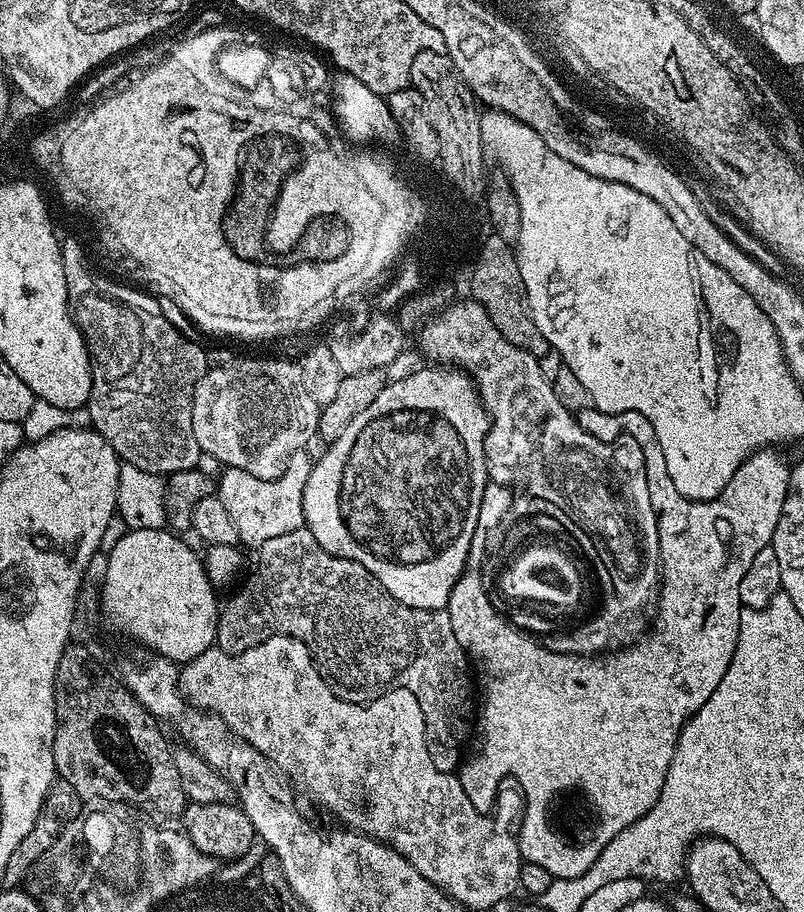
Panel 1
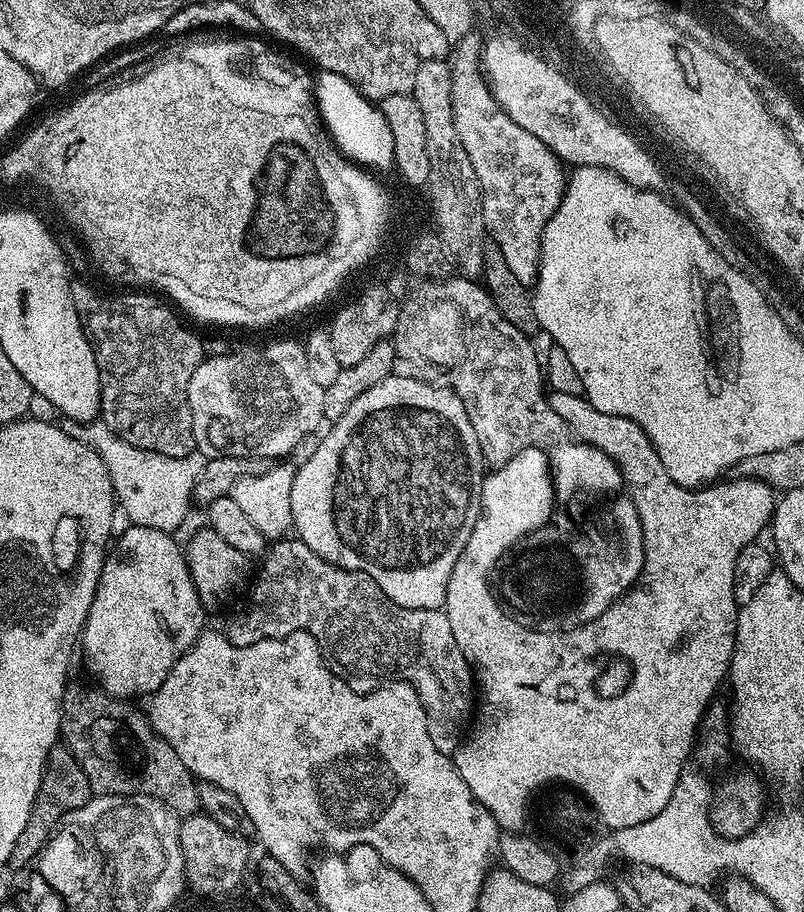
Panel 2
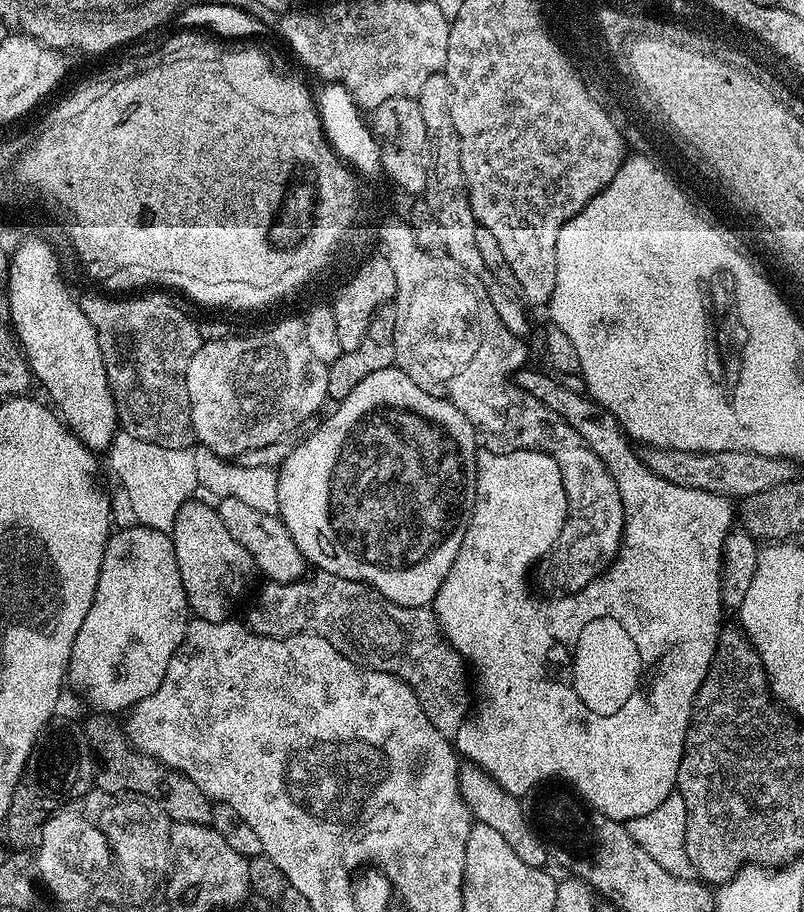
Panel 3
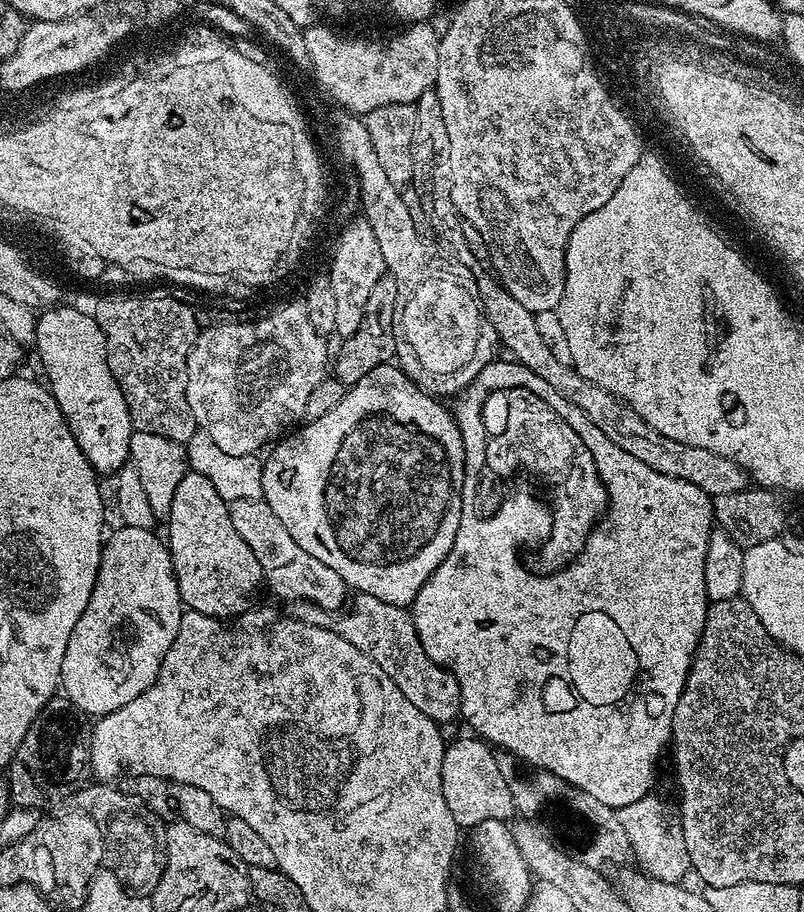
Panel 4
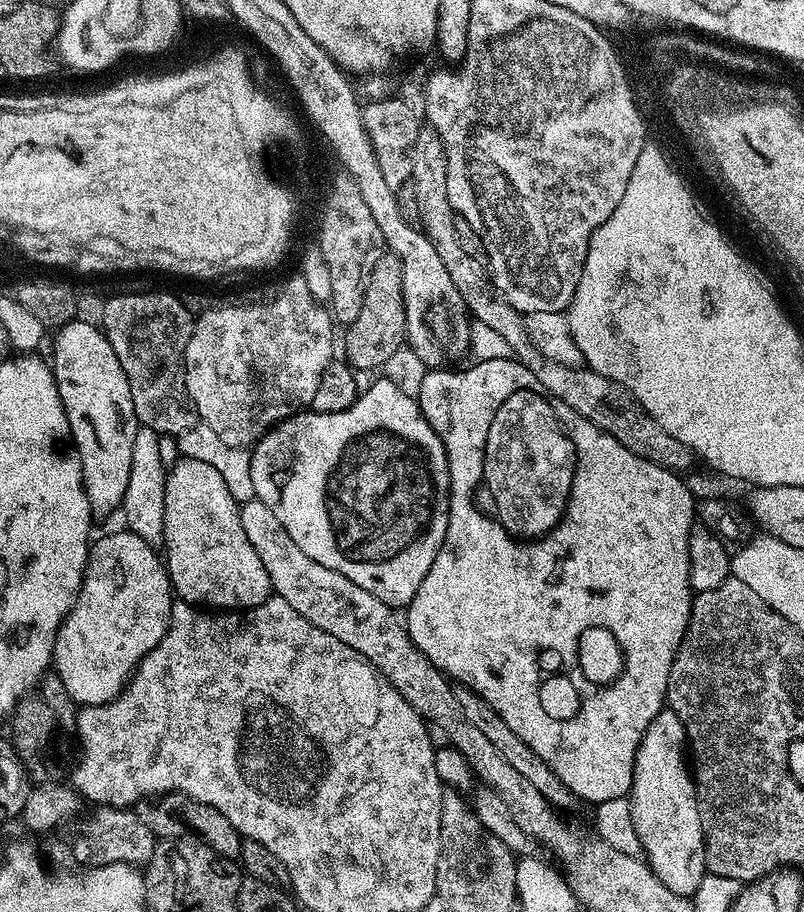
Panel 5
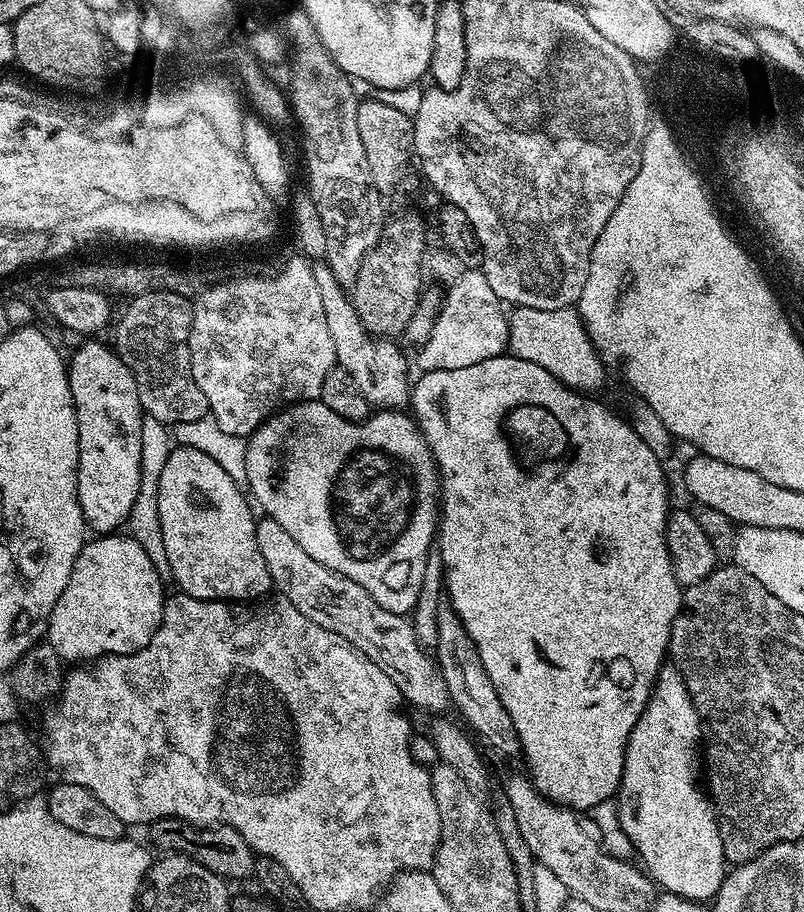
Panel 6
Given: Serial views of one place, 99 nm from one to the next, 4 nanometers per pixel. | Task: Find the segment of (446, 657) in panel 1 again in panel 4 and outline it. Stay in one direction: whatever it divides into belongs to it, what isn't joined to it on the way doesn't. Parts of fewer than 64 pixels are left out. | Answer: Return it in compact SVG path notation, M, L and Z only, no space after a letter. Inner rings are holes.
M356 592L351 597L350 603L335 615L329 609L320 608L317 604L296 602L291 605L291 615L296 619L306 622L310 626L331 628L350 646L358 646L366 658L378 662L386 674L426 714L426 718L436 721L437 724L447 725L447 720L457 719L460 716L460 687L454 678L442 666L438 666L422 650L422 642L418 638L418 630L414 630L412 613L407 607L399 608L390 602L382 602L365 592ZM352 604L352 605L351 605ZM332 616L336 616L332 620Z

